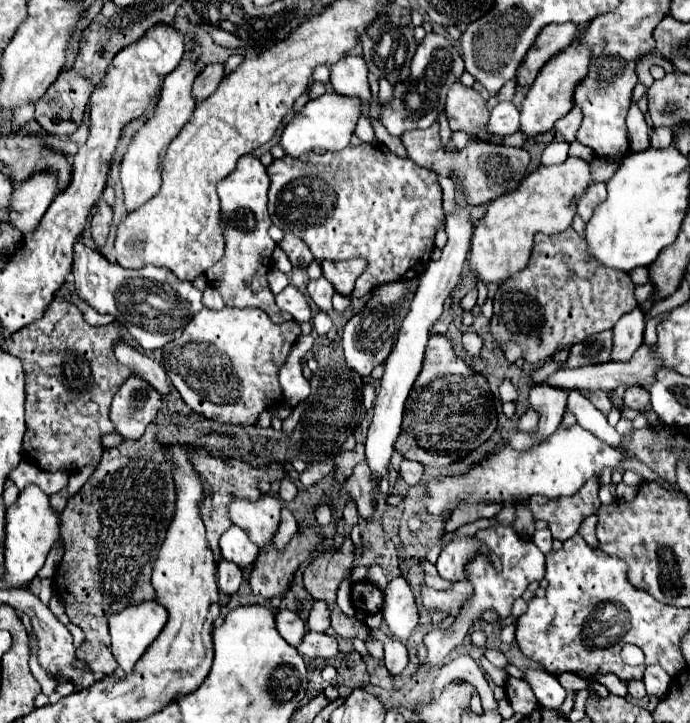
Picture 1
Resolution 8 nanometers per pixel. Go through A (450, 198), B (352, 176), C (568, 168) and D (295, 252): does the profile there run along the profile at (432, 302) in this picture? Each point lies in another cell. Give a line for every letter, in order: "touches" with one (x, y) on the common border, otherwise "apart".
A: touches (452, 211)
B: touches (424, 269)
C: touches (470, 239)
D: apart

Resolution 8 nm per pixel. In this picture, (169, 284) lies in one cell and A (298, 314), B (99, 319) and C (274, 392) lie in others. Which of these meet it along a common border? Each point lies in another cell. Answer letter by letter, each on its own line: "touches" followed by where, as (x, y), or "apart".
A: apart
B: touches (105, 313)
C: touches (183, 328)

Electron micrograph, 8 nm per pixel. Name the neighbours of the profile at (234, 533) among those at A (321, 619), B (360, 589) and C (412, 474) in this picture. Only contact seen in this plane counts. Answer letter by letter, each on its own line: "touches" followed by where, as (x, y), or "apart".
A: apart
B: apart
C: apart

